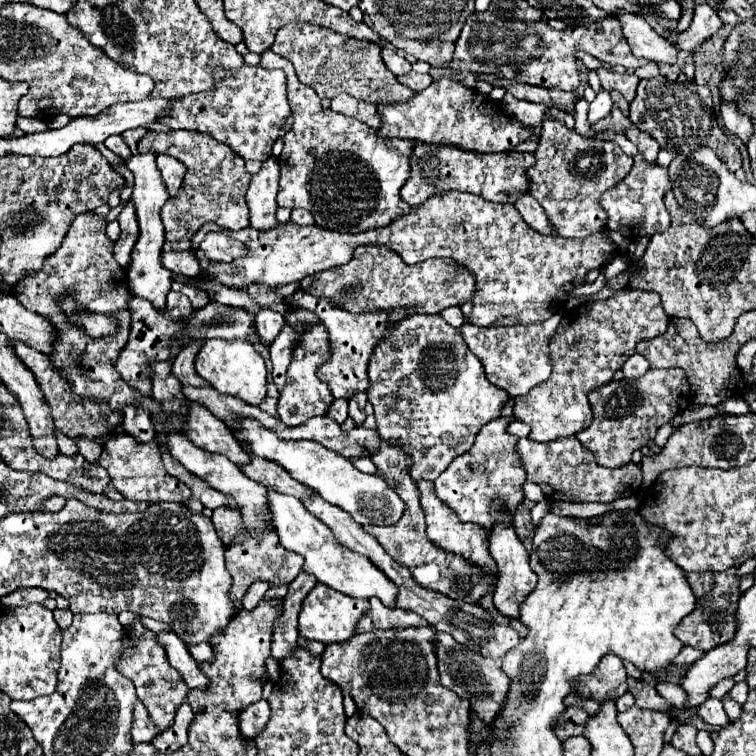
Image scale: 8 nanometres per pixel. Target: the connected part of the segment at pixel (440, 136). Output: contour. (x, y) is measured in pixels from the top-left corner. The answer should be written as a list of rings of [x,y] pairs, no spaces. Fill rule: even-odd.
[[[453,78],[433,80],[423,92],[417,92],[411,100],[381,104],[381,128],[377,134],[381,138],[409,138],[429,144],[453,144],[461,150],[471,150],[479,154],[513,150],[519,142],[529,140],[533,130],[505,112],[501,102],[493,102],[489,96],[479,94],[473,88],[463,86]]]

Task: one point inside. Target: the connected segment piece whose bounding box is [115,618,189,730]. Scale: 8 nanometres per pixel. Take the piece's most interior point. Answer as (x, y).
(143, 660)

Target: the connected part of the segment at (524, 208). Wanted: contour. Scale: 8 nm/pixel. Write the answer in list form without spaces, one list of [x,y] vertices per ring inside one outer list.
[[[525,194],[521,196],[517,202],[515,202],[515,208],[519,210],[519,214],[523,216],[523,220],[537,232],[541,234],[557,234],[553,224],[549,222],[543,206],[531,196],[531,194]]]

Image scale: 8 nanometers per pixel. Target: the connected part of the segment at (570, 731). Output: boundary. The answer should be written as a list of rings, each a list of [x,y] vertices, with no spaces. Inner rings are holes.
[[[567,706],[563,710],[563,714],[555,722],[557,738],[559,740],[567,740],[571,736],[583,734],[583,726],[585,726],[587,718],[589,718],[589,714],[585,710],[581,710],[579,706]]]

